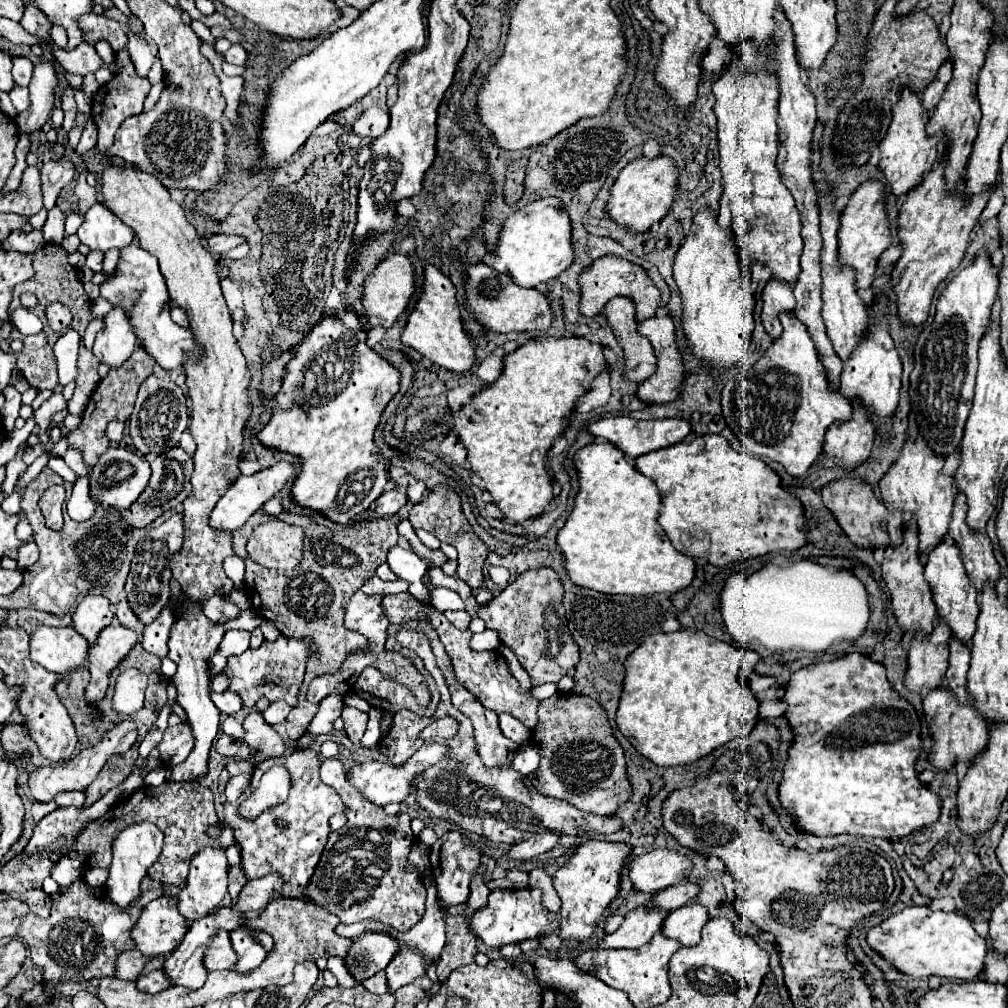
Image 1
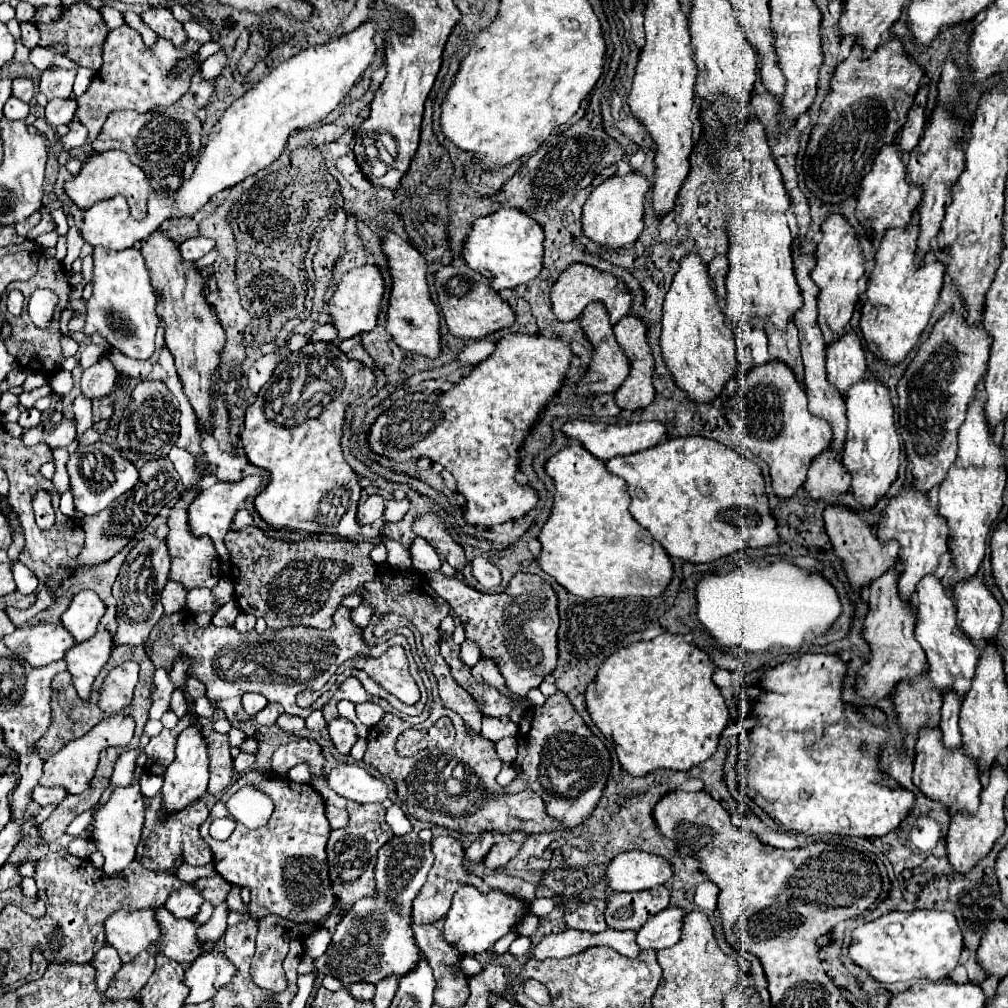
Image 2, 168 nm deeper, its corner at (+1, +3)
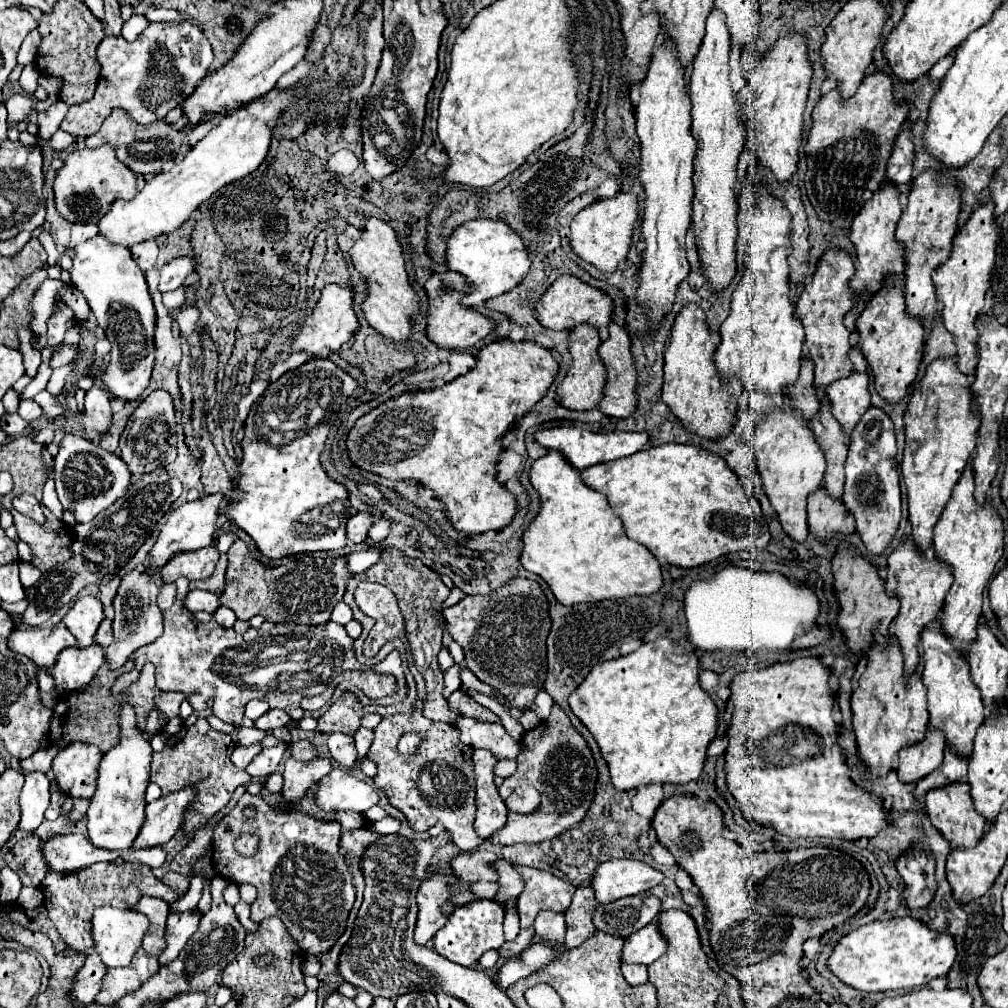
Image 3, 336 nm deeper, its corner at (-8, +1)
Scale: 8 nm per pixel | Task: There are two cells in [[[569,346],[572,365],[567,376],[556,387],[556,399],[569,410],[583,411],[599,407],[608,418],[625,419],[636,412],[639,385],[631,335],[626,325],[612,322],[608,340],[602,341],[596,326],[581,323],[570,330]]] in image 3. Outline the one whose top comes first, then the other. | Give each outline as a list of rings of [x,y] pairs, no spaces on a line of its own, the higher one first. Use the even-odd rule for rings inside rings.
[[[612,322],[609,325],[608,340],[602,341],[598,350],[599,357],[607,368],[607,387],[604,390],[603,400],[599,403],[599,410],[608,418],[625,419],[636,412],[636,405],[639,401],[637,386],[639,385],[638,371],[636,369],[635,356],[632,353],[631,335],[628,334],[626,325]]]
[[[581,323],[570,330],[569,346],[572,365],[568,370],[567,376],[556,387],[556,399],[569,410],[583,411],[599,407],[603,400],[604,390],[607,387],[608,373],[602,359],[599,357],[599,348],[602,340],[596,326]]]

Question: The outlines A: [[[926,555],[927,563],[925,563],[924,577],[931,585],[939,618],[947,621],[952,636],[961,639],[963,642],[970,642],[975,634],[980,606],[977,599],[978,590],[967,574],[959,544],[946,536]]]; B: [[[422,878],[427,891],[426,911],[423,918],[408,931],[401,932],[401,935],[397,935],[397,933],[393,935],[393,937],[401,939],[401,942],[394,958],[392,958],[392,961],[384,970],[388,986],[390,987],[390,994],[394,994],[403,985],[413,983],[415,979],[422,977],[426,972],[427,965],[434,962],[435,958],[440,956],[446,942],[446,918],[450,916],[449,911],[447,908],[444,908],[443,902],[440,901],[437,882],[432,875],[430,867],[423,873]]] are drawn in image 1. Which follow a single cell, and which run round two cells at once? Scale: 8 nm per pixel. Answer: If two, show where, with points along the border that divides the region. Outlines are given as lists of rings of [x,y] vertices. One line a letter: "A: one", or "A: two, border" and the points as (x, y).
A: one
B: two, border (401, 942), (407, 942), (416, 947), (425, 957), (427, 964)

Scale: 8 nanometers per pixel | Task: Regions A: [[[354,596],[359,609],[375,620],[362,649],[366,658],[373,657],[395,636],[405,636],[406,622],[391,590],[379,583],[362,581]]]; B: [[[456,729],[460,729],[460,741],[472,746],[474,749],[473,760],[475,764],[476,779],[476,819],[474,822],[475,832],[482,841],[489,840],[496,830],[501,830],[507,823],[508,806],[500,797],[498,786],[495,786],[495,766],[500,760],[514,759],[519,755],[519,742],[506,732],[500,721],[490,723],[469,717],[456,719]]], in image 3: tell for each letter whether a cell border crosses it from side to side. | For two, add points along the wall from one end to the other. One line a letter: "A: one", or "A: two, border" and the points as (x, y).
A: one
B: two, border (474, 750), (477, 748), (489, 749), (500, 759)

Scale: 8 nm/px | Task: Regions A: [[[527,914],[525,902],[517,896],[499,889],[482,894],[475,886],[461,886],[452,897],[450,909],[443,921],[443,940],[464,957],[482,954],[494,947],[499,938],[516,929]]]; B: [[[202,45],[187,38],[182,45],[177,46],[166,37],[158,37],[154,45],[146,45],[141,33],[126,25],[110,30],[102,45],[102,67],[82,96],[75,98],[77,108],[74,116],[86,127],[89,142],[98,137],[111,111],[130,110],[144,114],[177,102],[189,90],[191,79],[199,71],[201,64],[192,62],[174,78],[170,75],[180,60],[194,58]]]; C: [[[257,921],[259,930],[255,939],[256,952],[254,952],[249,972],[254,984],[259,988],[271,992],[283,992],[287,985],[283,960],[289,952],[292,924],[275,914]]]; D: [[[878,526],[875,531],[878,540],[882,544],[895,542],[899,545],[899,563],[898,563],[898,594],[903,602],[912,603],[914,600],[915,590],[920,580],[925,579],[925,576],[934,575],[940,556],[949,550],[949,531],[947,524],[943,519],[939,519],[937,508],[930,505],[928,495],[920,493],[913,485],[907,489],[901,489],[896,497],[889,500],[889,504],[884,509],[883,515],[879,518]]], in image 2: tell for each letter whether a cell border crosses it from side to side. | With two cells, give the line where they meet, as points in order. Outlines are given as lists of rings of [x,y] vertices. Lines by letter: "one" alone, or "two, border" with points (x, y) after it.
A: one
B: one
C: one
D: one

